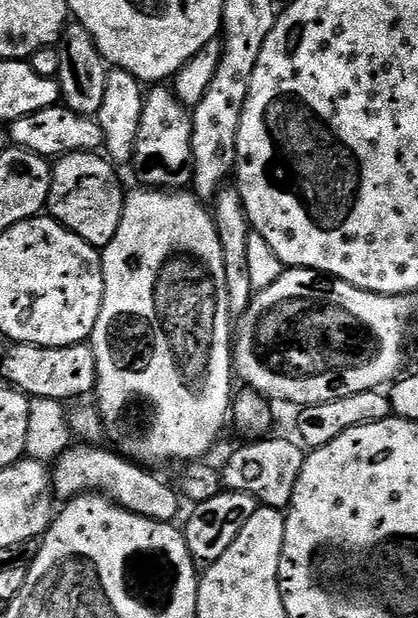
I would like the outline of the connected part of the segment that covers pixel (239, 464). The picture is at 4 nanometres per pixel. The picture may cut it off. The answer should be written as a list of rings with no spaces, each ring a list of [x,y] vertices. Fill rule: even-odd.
[[[276,436],[273,440],[269,438],[256,438],[251,442],[244,442],[240,449],[222,465],[223,487],[230,492],[245,492],[250,494],[263,507],[278,508],[286,510],[292,505],[294,498],[294,486],[298,486],[298,474],[302,474],[302,466],[306,455],[305,449],[295,439],[283,440]]]

